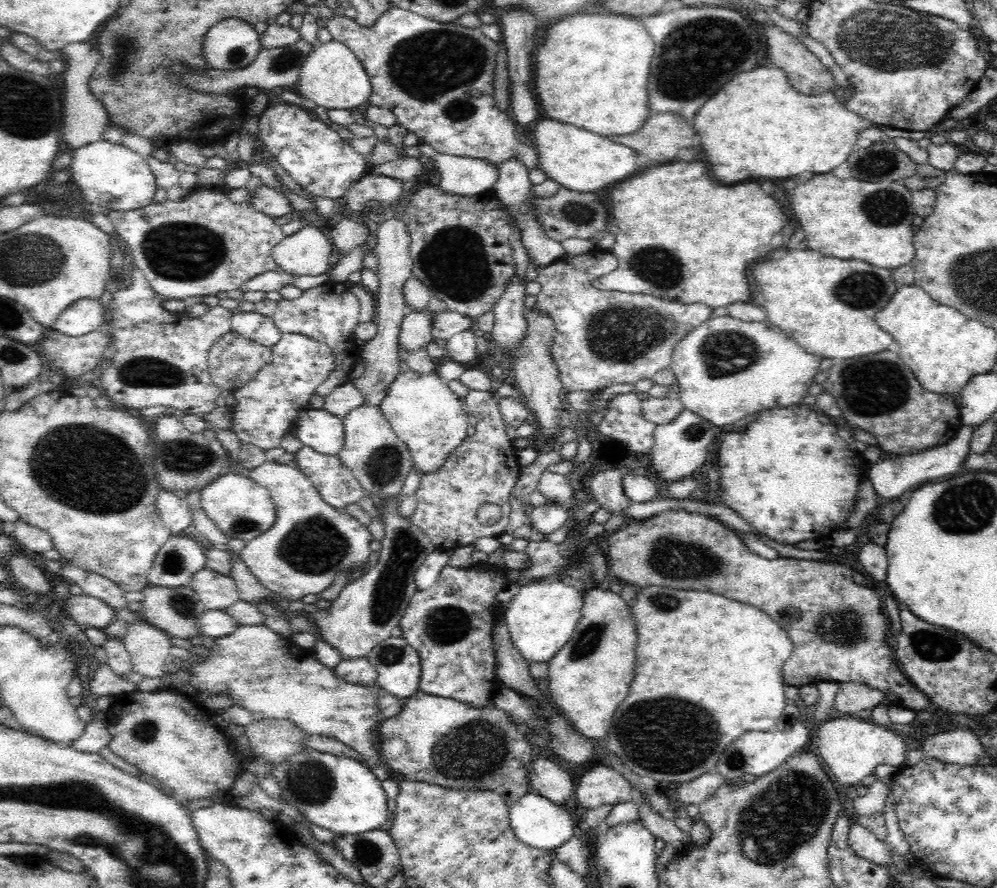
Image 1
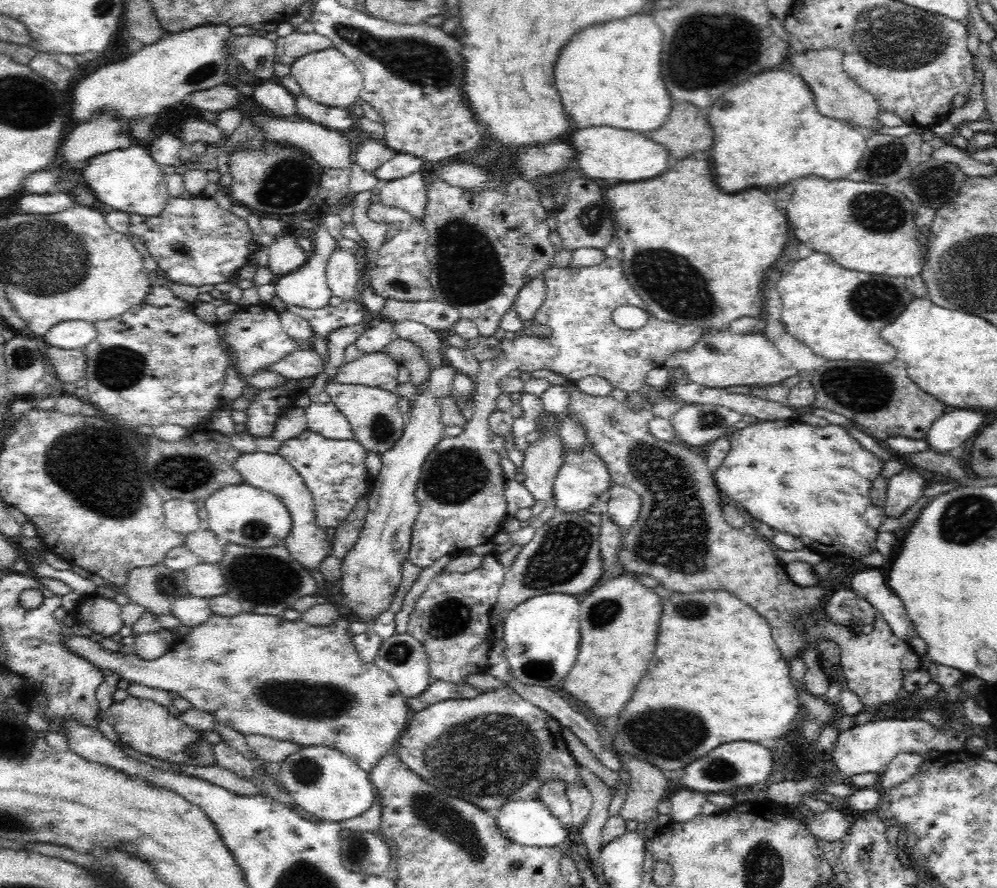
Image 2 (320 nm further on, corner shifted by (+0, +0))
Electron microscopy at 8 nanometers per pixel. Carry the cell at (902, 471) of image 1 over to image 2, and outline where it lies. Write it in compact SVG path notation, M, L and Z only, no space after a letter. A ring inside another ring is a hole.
M904 469L887 479L888 490L885 507L888 518L902 518L923 495L928 483L915 471Z

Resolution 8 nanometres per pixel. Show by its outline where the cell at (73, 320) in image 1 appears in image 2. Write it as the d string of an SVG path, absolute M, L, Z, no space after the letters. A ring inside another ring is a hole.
M68 320L52 326L41 339L45 346L56 346L64 350L84 350L96 338L96 335L94 323Z

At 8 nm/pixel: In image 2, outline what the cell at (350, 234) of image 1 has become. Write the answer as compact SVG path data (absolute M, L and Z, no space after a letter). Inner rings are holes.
M336 248L327 263L328 285L332 295L342 301L352 301L357 294L358 273L357 258L352 250L339 251Z

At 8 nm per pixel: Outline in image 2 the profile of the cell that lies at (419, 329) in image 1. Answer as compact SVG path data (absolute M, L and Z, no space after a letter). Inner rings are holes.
M383 352L364 353L357 360L340 366L333 380L334 383L370 385L396 393L399 367L391 356Z

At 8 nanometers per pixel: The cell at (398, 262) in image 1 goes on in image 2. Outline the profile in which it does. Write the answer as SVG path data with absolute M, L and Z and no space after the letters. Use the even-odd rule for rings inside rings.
M423 171L413 172L396 180L384 181L379 198L384 205L404 209L410 215L422 219L428 202L427 186L429 178Z

